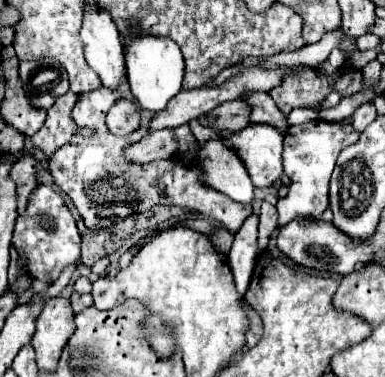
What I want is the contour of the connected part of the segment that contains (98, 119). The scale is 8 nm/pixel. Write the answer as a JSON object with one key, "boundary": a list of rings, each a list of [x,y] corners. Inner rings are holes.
{"boundary":[[[123,77],[117,91],[101,87],[99,91],[81,93],[77,105],[73,107],[73,121],[79,127],[91,127],[95,129],[93,137],[73,135],[69,143],[59,147],[49,157],[51,175],[61,191],[69,195],[73,205],[77,207],[81,219],[85,221],[85,227],[91,231],[101,231],[111,225],[115,225],[115,219],[125,219],[135,213],[151,211],[155,205],[167,205],[167,207],[189,207],[205,217],[215,219],[217,223],[225,225],[231,233],[237,233],[243,221],[251,215],[251,205],[239,205],[237,201],[231,201],[227,195],[207,187],[205,175],[199,165],[185,163],[181,157],[169,157],[169,159],[157,159],[145,165],[131,163],[125,159],[125,149],[139,139],[143,139],[149,133],[149,121],[153,119],[151,111],[141,111],[141,127],[131,133],[129,137],[115,137],[107,125],[105,115],[109,107],[121,97],[131,97],[131,89],[127,83],[127,77]]]}

